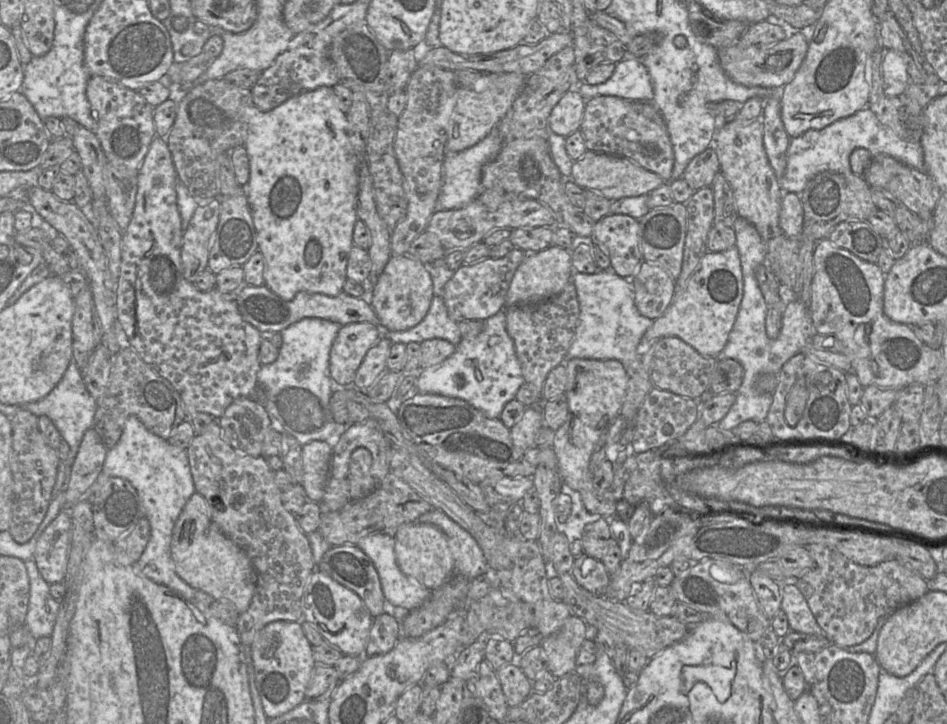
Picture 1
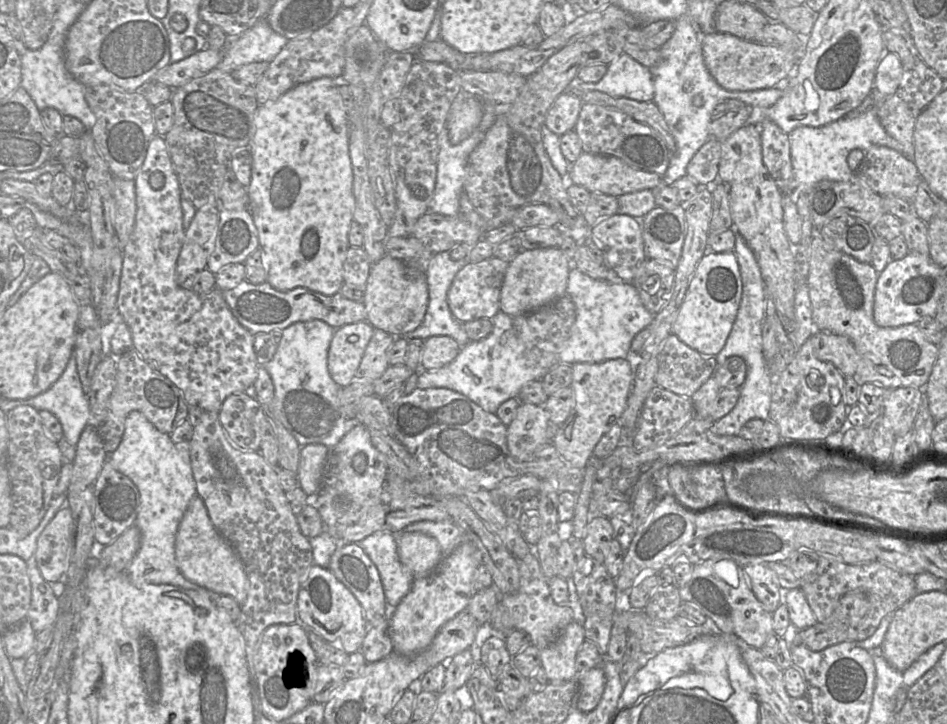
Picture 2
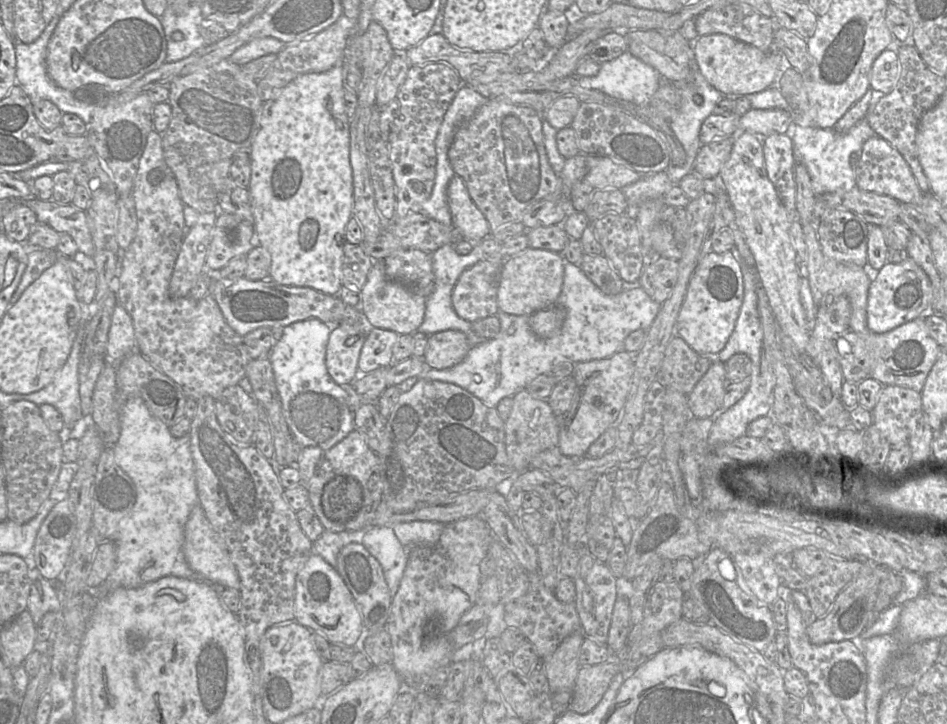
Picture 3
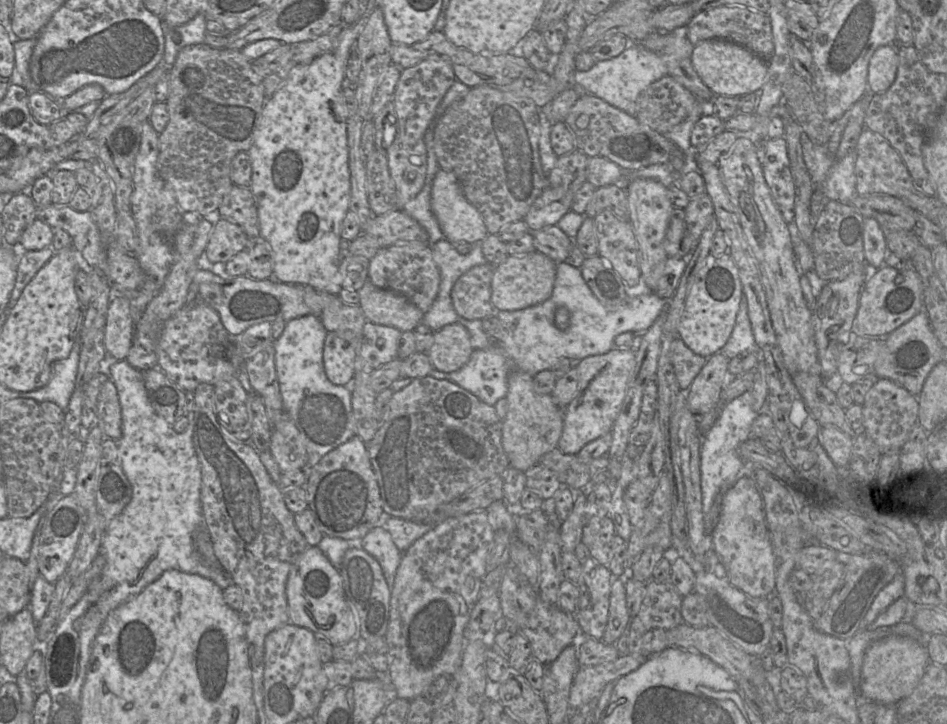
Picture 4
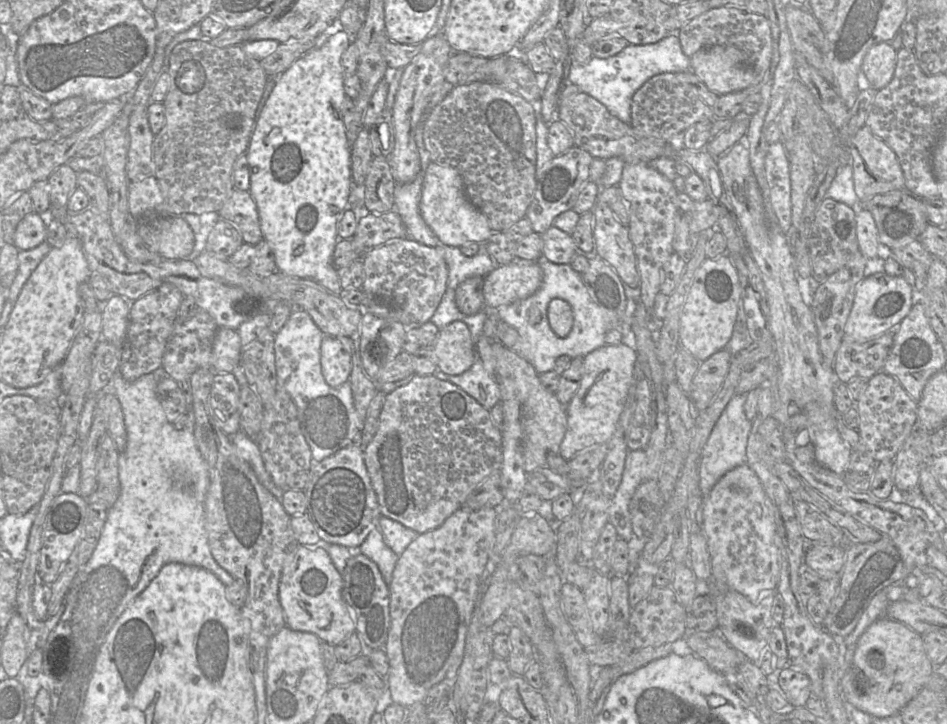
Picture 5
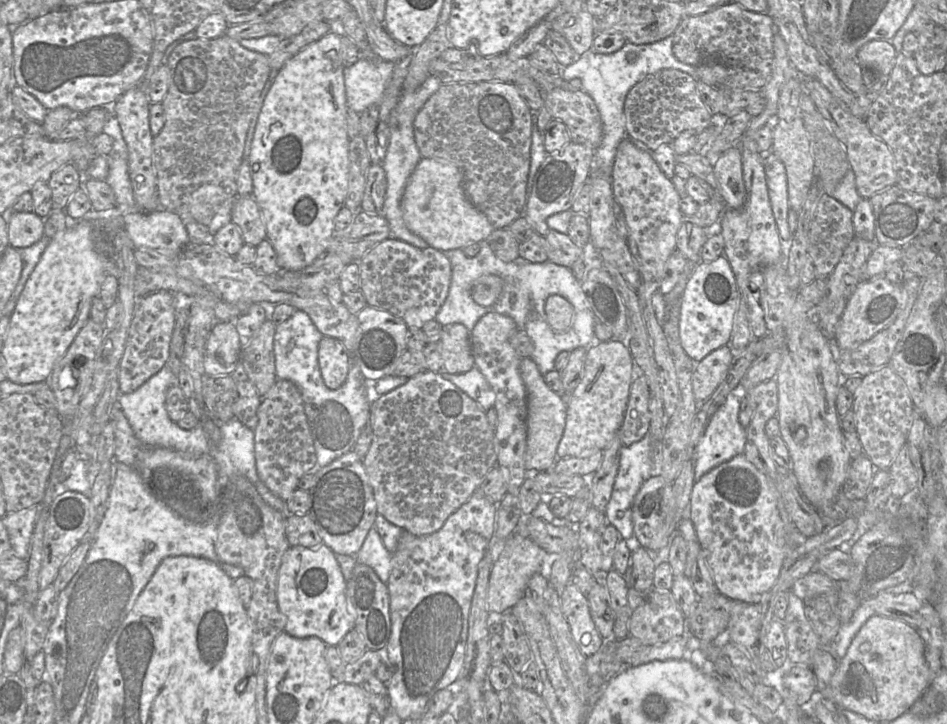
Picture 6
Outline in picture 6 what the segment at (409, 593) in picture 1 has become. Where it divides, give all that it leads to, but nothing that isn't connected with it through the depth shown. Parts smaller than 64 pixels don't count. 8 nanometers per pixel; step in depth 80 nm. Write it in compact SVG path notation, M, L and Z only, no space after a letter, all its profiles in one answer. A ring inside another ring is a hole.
M374 526L370 529L356 557L357 563L371 567L384 584L388 583L392 571L393 554L385 548Z

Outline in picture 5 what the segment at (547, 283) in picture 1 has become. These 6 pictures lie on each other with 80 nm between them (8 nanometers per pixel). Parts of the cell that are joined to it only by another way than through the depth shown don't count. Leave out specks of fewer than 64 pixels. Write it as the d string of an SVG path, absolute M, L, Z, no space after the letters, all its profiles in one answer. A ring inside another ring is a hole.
M517 260L499 265L484 277L485 308L512 304L536 293L543 282L537 261Z

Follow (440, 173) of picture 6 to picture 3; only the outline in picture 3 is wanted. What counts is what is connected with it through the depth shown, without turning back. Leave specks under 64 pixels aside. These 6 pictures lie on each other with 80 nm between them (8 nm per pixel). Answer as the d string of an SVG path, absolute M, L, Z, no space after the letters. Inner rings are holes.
M455 175L447 190L452 224L460 238L469 242L481 242L490 233L490 226L484 214L471 199L463 179Z

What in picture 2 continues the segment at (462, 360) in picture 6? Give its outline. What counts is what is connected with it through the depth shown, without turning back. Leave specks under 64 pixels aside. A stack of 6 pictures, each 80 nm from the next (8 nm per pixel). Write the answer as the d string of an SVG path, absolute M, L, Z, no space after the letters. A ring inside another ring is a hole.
M431 336L424 342L421 356L422 370L439 369L451 363L461 347L450 336Z

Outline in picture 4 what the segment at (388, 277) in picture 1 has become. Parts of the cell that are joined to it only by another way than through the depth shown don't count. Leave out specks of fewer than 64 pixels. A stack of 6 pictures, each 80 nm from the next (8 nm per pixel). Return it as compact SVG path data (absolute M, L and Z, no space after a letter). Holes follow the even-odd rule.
M369 279L359 290L359 305L367 321L394 327L401 332L414 331L424 314L407 297L375 286Z

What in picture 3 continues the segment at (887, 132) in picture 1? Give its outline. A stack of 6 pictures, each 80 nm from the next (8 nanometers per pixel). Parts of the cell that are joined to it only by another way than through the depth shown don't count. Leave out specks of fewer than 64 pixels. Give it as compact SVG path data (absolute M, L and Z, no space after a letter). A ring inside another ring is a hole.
M865 118L845 133L838 133L833 128L821 129L798 125L793 126L790 131L794 159L805 166L815 195L836 190L849 191L856 186L855 172L851 166L850 157L857 151L861 151L863 144L875 135L875 131Z

